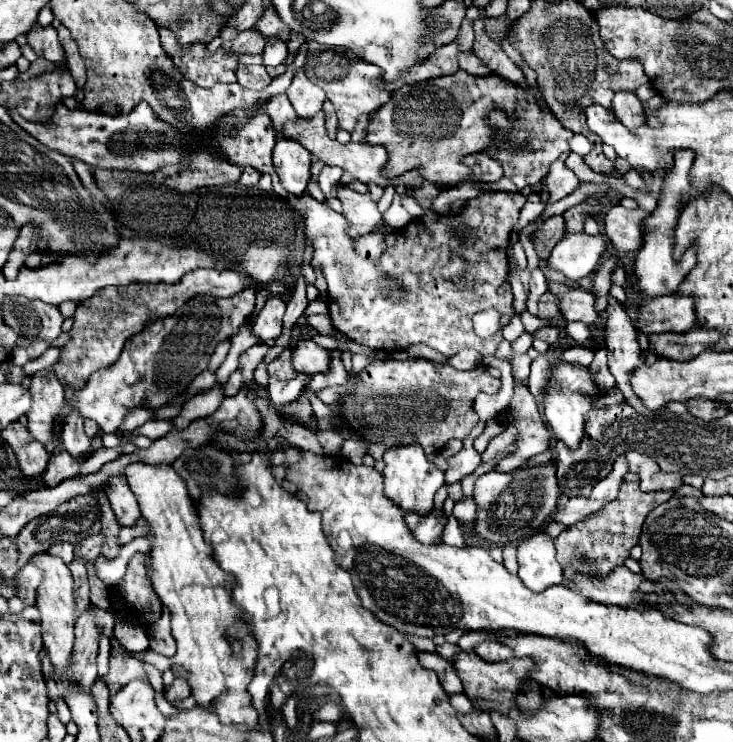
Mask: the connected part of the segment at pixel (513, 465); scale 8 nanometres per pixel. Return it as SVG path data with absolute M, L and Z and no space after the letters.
M509 455L509 457L499 459L497 465L495 465L495 469L499 469L499 471L513 471L513 469L517 469L517 467L521 467L521 465L523 465L523 461L519 461L517 457Z

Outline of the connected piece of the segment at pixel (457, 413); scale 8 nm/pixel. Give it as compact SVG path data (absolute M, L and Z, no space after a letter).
M427 359L417 361L375 361L359 375L359 397L351 399L351 413L343 413L345 421L357 435L369 431L371 441L417 443L427 455L443 449L449 439L467 439L471 429L479 423L473 413L473 399L485 391L489 395L499 393L501 381L495 379L487 367L471 371L457 371L449 365L435 365Z

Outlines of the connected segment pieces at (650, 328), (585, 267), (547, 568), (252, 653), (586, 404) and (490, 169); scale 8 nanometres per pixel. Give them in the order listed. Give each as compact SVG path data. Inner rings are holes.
M665 295L643 303L637 315L639 331L654 333L687 333L697 327L693 297Z
M571 233L565 235L563 241L559 241L549 259L547 259L547 267L551 271L559 271L563 273L567 279L581 279L585 275L589 275L601 253L605 251L605 237L603 235L587 235L587 233Z
M537 531L531 537L517 543L519 577L525 587L539 593L551 585L563 583L561 565L555 559L555 543L545 531Z
M131 463L125 469L125 477L139 501L141 517L151 525L153 589L171 611L171 631L177 641L177 653L167 657L169 666L178 664L189 669L191 695L197 699L199 707L209 707L211 701L217 699L215 711L223 723L257 725L257 711L247 693L257 657L257 643L245 625L245 613L231 603L233 579L209 559L211 551L203 541L193 501L183 479L175 475L171 465L153 467L145 463ZM225 633L243 641L241 657L231 657Z
M555 363L553 379L547 385L547 395L543 401L545 407L545 419L551 425L555 437L563 441L569 449L577 449L579 443L585 437L585 423L587 413L595 407L599 407L599 399L605 395L605 391L599 387L599 383L593 379L593 373L587 367L575 365L575 363Z
M487 153L467 155L463 159L463 163L471 167L475 181L499 181L499 177L503 175L501 163L495 161L495 159L491 159Z

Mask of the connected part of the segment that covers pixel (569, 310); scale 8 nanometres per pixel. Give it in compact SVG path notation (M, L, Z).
M549 281L549 289L561 299L561 315L567 321L585 321L595 323L599 313L595 309L595 297L583 287L569 287L563 283Z

